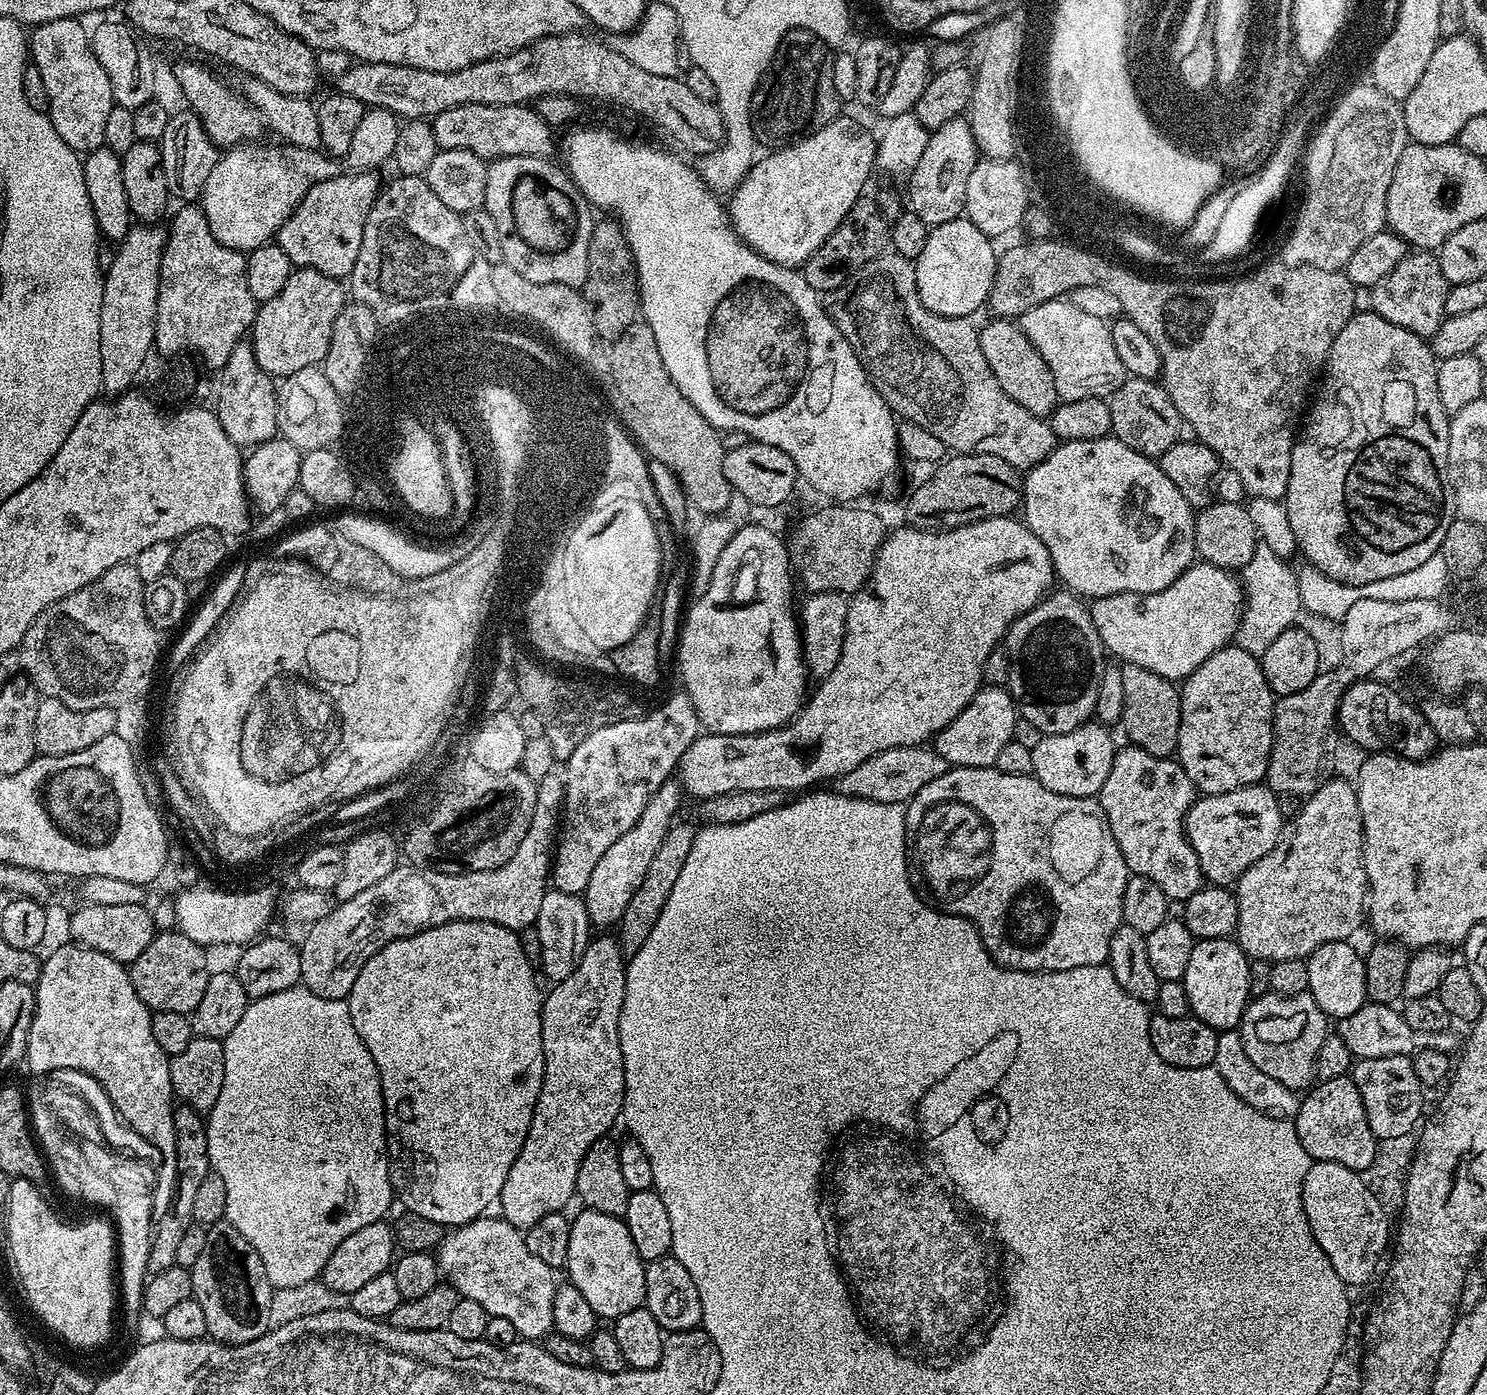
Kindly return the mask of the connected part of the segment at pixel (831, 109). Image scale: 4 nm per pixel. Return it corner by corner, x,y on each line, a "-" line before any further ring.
805,28
790,30
776,47
772,65
760,79
750,106
757,145
775,150
822,130
841,111
842,101
834,90
829,45

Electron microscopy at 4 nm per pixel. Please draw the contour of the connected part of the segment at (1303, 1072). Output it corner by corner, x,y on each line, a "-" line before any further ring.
1307,991
1293,996
1265,994
1255,997
1244,1009
1238,1031
1246,1058
1250,1058
1250,1062
1254,1062
1262,1074
1270,1074
1270,1078
1282,1082
1282,1086
1301,1090
1313,1083
1316,1055
1318,1050
1322,1050
1324,1039
1330,1035
1328,1024
1329,1017
1325,1016
1318,1002
1314,1002

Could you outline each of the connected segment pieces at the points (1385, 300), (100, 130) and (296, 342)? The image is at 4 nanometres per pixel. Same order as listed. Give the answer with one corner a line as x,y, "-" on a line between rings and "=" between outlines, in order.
1412,250
1398,262
1398,266
1394,266
1394,270
1390,270
1390,274
1386,274
1386,278
1382,278
1382,282
1370,289
1370,308
1386,318
1386,322
1394,322
1394,326
1402,326
1418,337
1430,338
1446,319
1444,307
1449,287
1439,259
1431,251
=
79,19
51,20
45,24
37,24
30,32
30,60
42,74
42,82
46,86
46,94
50,98
47,116
51,118
54,130
58,130
58,138
66,142
77,154
87,154
104,147
106,134
106,117
113,106
110,78
106,78
106,70
98,66
98,58
94,58
89,29
80,25
=
296,268
282,294
263,301
256,309
256,321
250,329
250,343
258,366
262,366
262,370
273,378
287,378
294,374
294,370
317,367
331,344
334,320
344,311
345,293
345,285
337,277
327,276
313,268

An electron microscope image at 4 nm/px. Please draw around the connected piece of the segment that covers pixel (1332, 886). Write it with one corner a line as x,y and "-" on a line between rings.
1325,779
1297,807
1296,815
1281,827
1274,850
1258,858
1234,885
1238,902
1234,939
1253,961
1304,960
1326,942
1352,938
1356,927
1365,923
1368,879
1364,869
1364,831
1358,798
1351,783
1332,779

